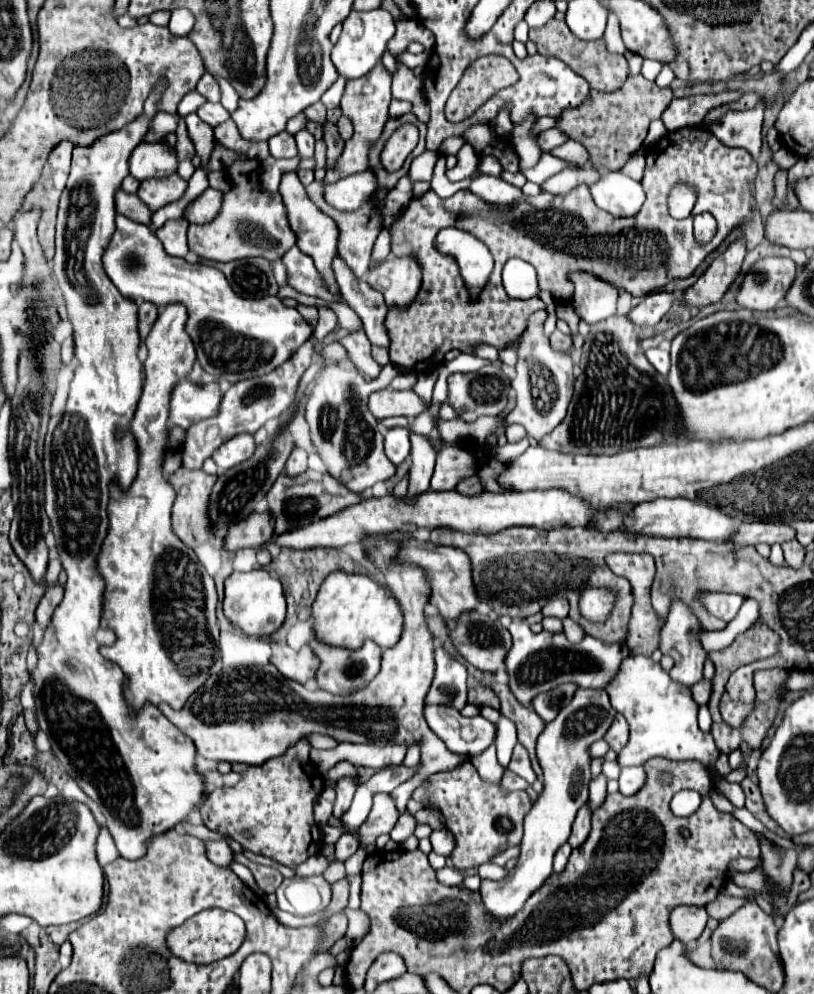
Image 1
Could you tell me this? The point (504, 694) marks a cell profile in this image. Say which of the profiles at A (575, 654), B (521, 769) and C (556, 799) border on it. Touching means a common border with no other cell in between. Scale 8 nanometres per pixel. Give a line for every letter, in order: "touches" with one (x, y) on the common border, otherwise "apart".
A: touches (515, 697)
B: touches (529, 759)
C: touches (536, 751)

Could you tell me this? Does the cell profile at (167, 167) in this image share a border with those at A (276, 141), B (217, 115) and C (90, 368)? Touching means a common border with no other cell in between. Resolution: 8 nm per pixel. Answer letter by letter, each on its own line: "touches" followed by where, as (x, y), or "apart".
A: apart
B: apart
C: touches (130, 155)

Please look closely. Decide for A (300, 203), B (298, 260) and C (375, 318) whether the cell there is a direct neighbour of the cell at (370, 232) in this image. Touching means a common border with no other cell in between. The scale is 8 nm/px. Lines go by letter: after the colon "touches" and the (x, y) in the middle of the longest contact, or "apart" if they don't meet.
A: touches (327, 215)
B: apart
C: touches (349, 267)

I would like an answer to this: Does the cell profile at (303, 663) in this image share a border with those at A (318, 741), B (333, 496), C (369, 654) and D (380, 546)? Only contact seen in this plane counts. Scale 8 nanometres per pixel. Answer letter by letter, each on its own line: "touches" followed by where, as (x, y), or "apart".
A: apart
B: apart
C: touches (319, 663)
D: touches (288, 677)

